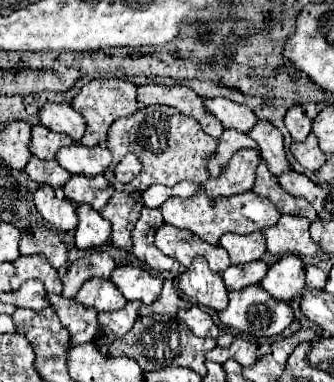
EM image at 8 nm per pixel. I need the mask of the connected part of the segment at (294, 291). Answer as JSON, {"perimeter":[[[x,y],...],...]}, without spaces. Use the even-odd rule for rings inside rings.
{"perimeter":[[[286,254],[276,264],[270,266],[268,274],[260,282],[274,298],[292,300],[304,290],[304,264],[298,256]]]}

